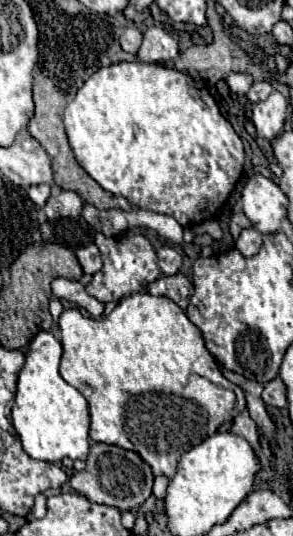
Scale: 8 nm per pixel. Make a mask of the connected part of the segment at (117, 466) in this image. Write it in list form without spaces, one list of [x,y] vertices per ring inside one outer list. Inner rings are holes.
[[[93,444],[91,454],[87,458],[87,468],[83,472],[75,472],[69,478],[69,486],[77,494],[81,494],[87,500],[93,500],[97,504],[113,506],[119,510],[133,510],[151,496],[153,472],[141,460],[141,456],[135,452],[123,450],[123,448],[117,448],[111,444]]]

